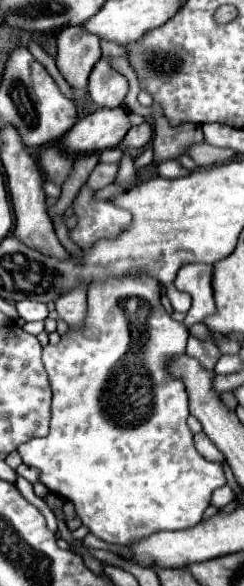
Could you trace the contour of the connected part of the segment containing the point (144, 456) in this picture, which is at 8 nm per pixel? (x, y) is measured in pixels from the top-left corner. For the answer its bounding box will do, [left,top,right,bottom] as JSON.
[18,275,226,545]

